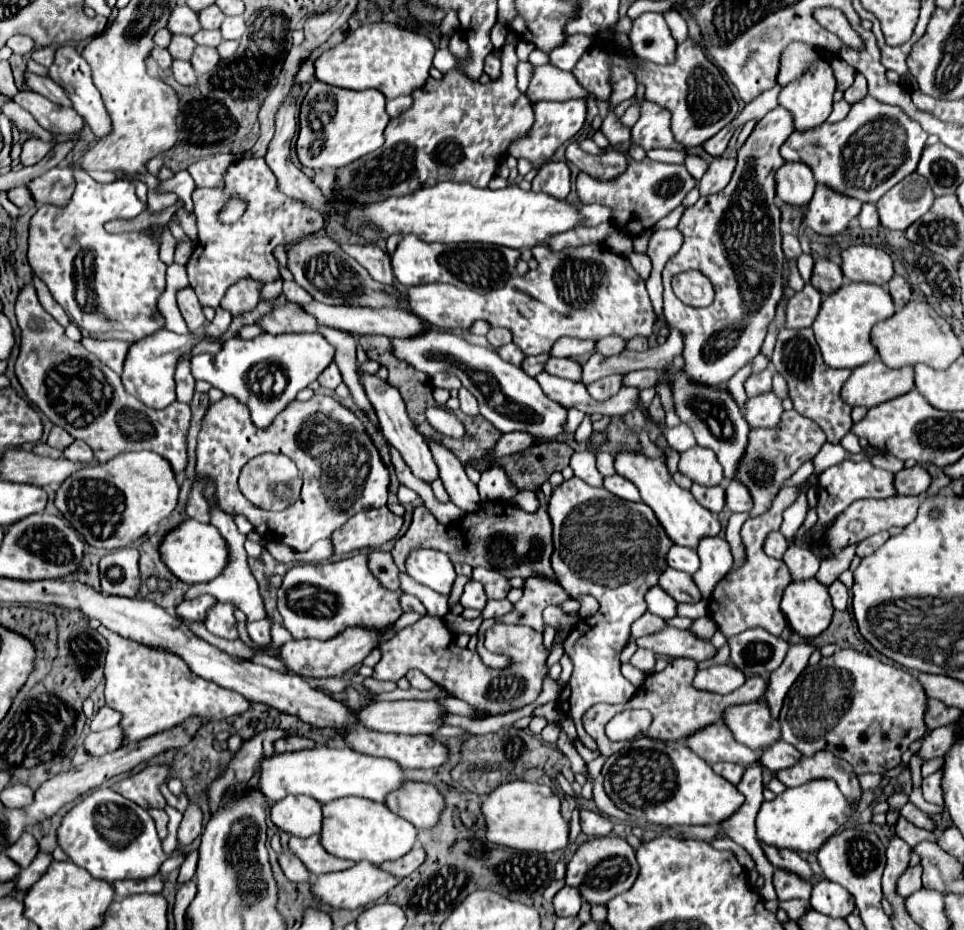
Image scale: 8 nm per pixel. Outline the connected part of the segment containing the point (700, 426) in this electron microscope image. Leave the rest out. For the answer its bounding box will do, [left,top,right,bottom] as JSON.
[625,368,751,480]

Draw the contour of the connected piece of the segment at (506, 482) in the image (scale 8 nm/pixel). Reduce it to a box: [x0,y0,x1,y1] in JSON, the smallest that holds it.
[477,466,519,502]

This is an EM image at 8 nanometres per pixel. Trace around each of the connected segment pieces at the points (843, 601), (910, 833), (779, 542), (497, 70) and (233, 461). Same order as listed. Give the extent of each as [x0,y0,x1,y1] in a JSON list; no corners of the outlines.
[[829,580,849,610],[895,816,937,846],[763,532,789,558],[483,52,501,80],[197,394,389,552]]

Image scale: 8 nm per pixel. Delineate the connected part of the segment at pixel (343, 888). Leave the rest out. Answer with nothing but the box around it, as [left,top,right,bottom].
[311,862,401,910]

